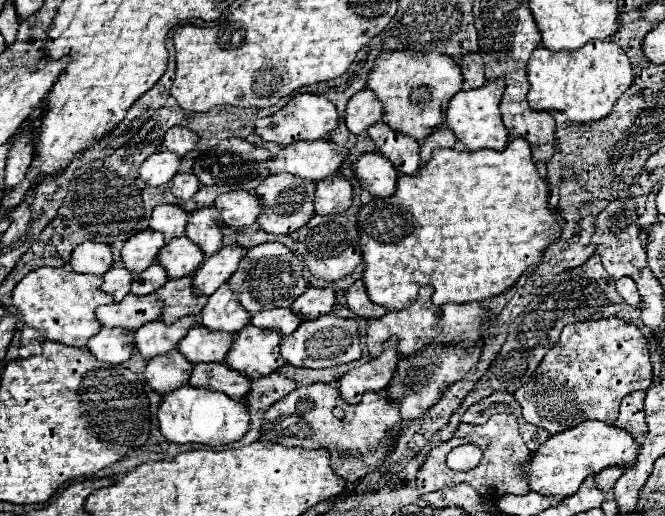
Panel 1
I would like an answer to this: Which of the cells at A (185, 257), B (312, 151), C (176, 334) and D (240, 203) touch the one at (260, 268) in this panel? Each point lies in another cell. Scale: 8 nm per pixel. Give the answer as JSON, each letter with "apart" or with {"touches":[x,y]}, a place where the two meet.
{"A":"apart","B":"apart","C":"apart","D":"apart"}

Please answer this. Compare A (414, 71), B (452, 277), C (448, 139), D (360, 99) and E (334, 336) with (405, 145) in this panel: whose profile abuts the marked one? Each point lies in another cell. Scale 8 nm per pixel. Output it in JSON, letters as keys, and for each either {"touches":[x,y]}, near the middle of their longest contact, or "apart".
{"A":{"touches":[401,132]},"B":{"touches":[410,174]},"C":{"touches":[419,153]},"D":{"touches":[374,124]},"E":"apart"}

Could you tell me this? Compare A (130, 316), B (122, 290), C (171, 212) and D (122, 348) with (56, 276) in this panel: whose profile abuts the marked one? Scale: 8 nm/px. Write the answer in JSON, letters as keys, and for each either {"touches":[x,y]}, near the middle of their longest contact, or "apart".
{"A":{"touches":[95,313]},"B":{"touches":[105,291]},"C":"apart","D":{"touches":[93,336]}}

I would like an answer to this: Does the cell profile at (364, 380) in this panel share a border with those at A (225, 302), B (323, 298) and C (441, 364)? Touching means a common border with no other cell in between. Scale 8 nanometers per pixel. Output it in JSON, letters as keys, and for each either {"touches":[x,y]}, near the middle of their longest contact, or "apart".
{"A":"apart","B":"apart","C":{"touches":[393,375]}}

